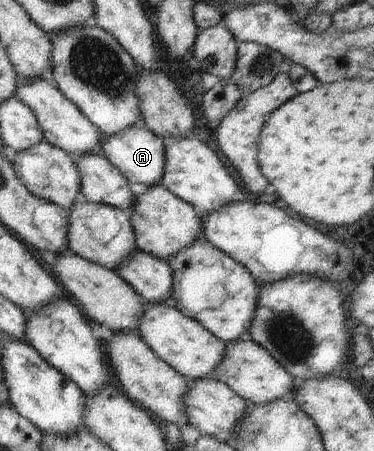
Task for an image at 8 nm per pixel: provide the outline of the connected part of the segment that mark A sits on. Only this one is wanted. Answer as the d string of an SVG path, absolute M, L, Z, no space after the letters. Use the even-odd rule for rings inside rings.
M134 124L117 134L101 137L100 153L117 167L121 174L136 188L142 189L159 184L165 170L165 147L162 137L152 133L146 126Z

